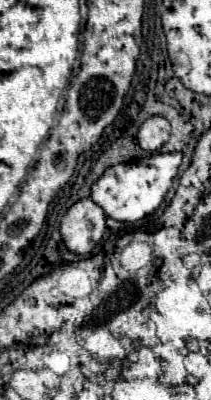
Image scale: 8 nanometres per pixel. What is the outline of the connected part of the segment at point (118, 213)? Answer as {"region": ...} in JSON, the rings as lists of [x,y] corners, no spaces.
{"region":[[[170,152],[170,154],[154,154],[136,162],[128,164],[116,164],[108,168],[100,180],[92,186],[92,200],[104,210],[108,218],[120,220],[120,222],[138,222],[144,216],[158,210],[162,204],[166,192],[172,186],[174,176],[178,174],[178,168],[182,164],[182,152]]]}

